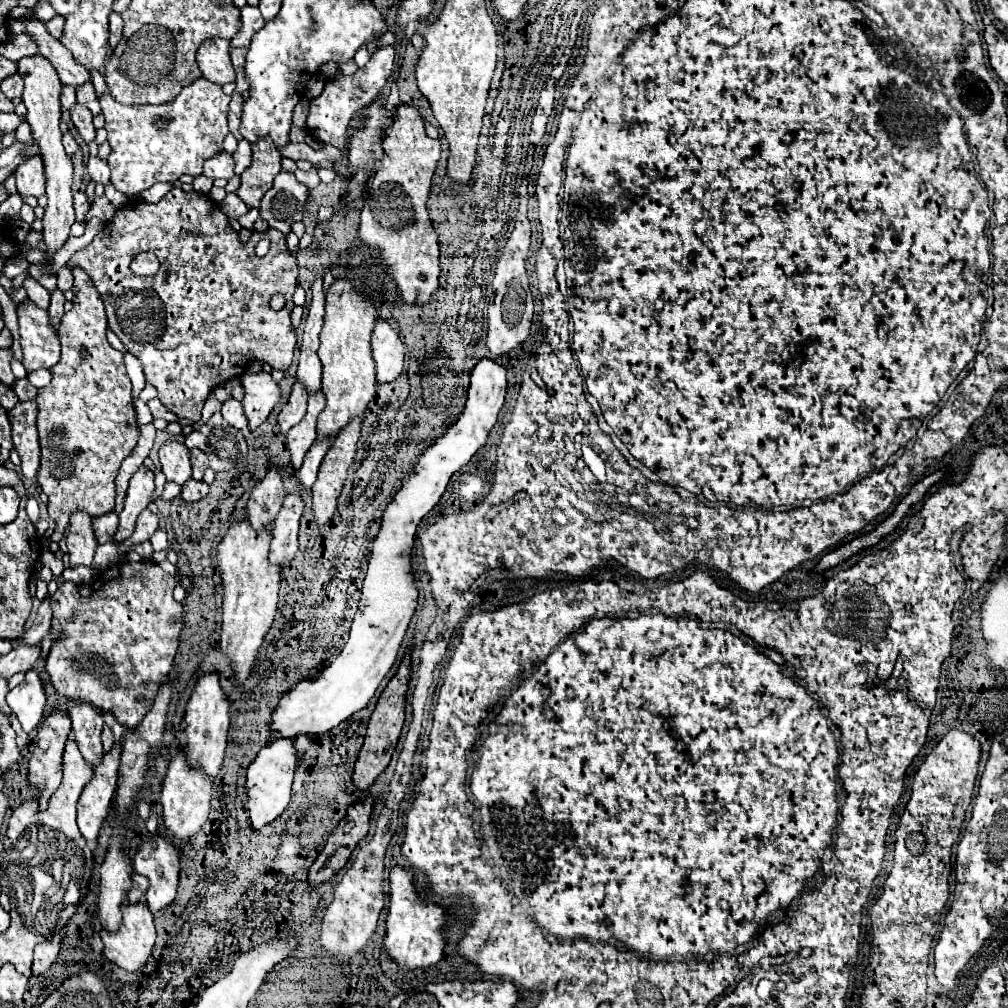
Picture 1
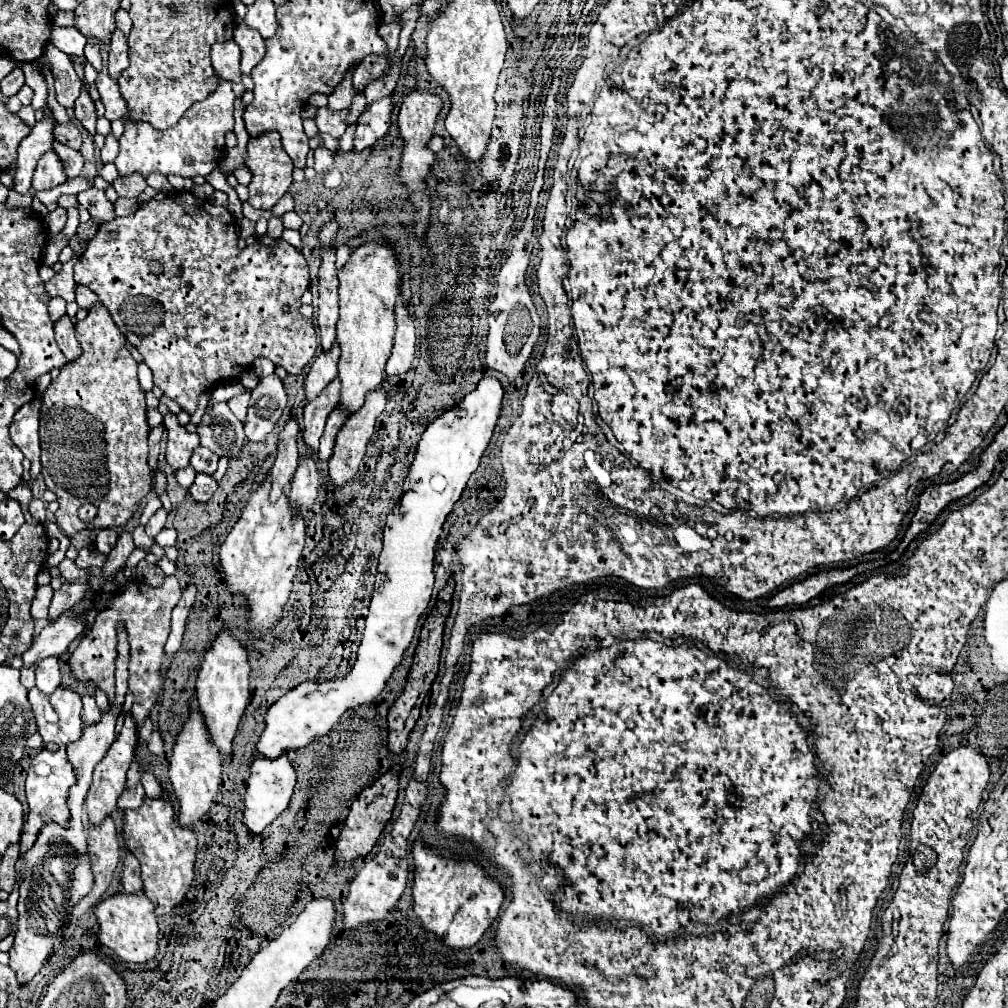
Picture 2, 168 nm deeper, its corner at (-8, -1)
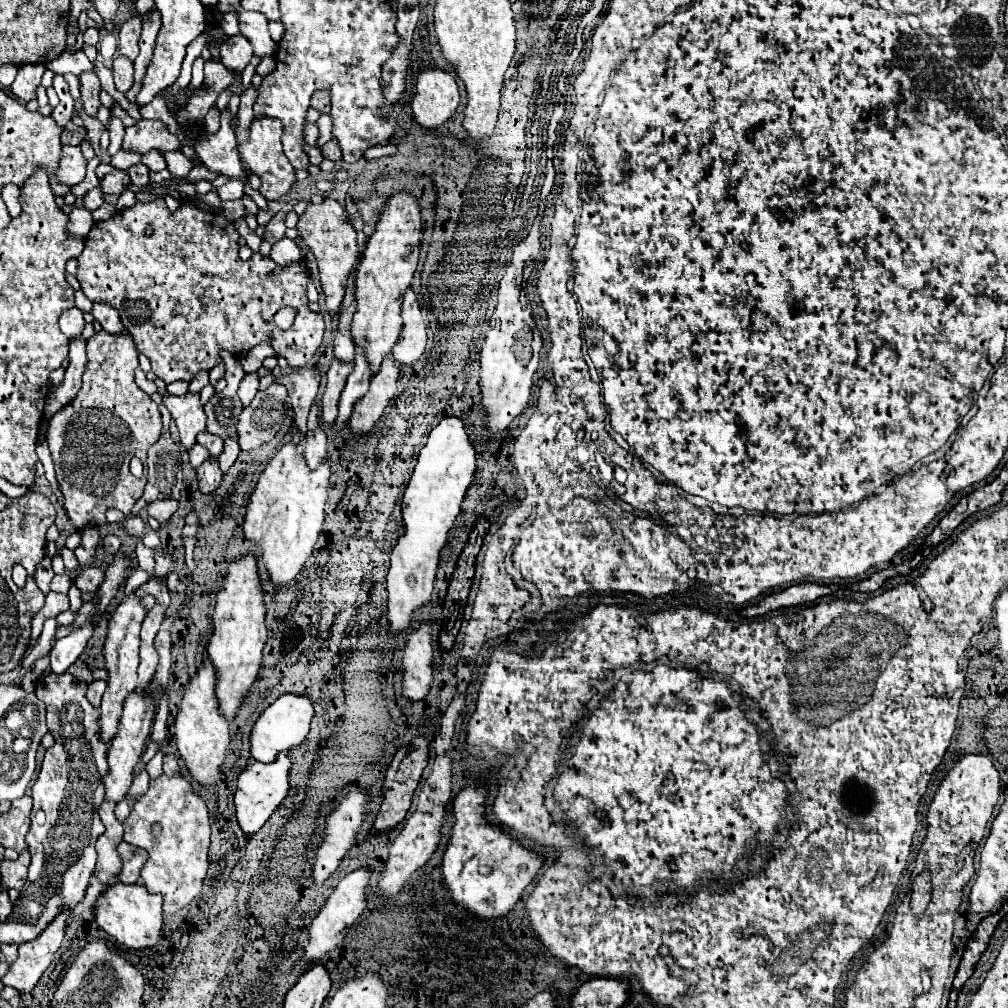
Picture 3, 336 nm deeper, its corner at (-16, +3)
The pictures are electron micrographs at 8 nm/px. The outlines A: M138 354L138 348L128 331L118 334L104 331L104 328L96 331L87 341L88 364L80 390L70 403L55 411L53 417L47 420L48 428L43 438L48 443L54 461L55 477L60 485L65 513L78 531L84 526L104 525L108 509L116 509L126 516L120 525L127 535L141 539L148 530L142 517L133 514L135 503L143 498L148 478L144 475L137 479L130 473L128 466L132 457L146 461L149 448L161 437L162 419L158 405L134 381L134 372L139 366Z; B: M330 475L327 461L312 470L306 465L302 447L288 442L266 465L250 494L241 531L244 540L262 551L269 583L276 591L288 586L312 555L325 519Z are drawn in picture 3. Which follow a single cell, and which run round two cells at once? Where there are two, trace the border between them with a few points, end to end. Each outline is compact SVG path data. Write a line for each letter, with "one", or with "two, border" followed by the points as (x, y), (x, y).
A: one
B: one

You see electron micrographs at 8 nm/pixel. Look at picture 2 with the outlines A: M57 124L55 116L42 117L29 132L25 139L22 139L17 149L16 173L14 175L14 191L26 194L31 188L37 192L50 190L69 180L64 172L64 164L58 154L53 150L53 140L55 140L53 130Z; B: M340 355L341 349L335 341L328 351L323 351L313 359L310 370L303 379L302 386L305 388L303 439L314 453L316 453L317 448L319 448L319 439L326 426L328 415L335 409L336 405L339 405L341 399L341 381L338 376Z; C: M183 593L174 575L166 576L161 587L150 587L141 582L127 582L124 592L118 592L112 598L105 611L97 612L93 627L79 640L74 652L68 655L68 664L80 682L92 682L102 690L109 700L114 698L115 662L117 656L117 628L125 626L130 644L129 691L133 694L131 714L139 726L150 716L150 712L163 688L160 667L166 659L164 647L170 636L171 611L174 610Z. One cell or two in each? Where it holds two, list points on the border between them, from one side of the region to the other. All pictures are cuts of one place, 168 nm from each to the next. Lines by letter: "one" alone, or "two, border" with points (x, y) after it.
A: two, border (52, 150), (49, 149), (36, 162), (30, 179), (31, 187)
B: two, border (337, 376), (320, 394), (305, 402)
C: one

